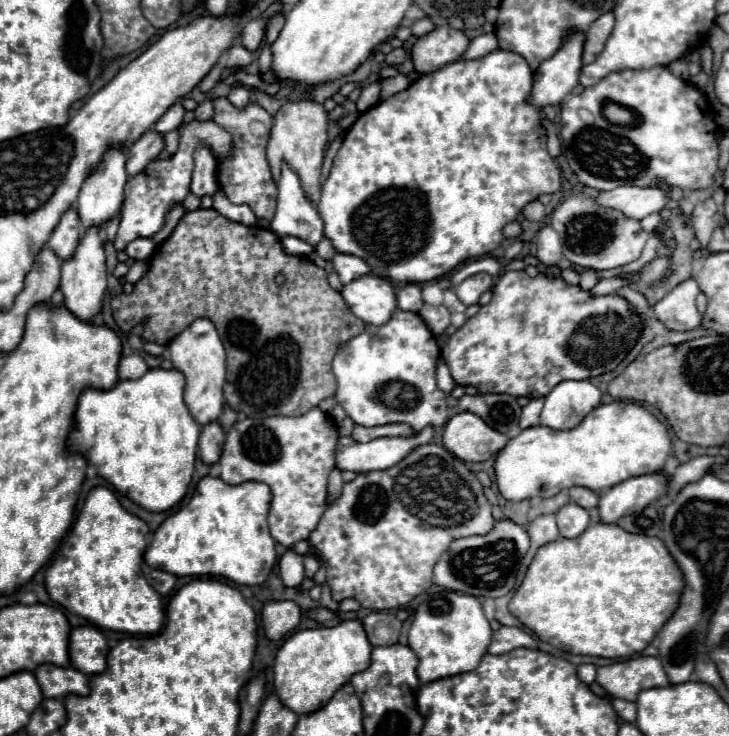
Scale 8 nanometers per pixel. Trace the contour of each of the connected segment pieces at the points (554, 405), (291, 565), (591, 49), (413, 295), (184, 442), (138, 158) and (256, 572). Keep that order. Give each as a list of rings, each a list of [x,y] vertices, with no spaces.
[[[560,381],[560,385],[544,397],[540,425],[572,429],[600,405],[600,397],[600,389],[590,381]]]
[[[286,551],[280,561],[278,561],[278,567],[280,567],[280,577],[282,577],[282,583],[284,587],[298,587],[304,579],[304,567],[302,567],[302,555],[296,555],[294,551]]]
[[[604,13],[590,25],[590,29],[586,31],[586,43],[584,43],[584,55],[582,55],[582,61],[586,65],[592,63],[602,53],[612,29],[614,29],[614,13]]]
[[[404,285],[404,287],[400,287],[398,293],[396,293],[396,301],[398,301],[400,309],[414,311],[414,313],[420,311],[420,307],[424,305],[418,285]]]
[[[148,369],[140,379],[118,381],[106,391],[94,387],[84,389],[76,407],[76,425],[68,439],[70,449],[80,451],[104,479],[148,511],[168,511],[178,505],[192,481],[202,427],[194,421],[184,403],[184,383],[184,375],[178,369]]]
[[[154,129],[146,131],[138,141],[134,141],[134,145],[130,147],[130,159],[126,163],[128,167],[128,175],[136,175],[140,171],[144,171],[144,167],[154,161],[166,147],[164,135],[156,133]]]
[[[202,477],[188,505],[174,511],[156,529],[144,561],[172,575],[216,575],[238,585],[260,585],[276,563],[276,541],[266,523],[270,487],[258,481],[228,485],[220,477]]]

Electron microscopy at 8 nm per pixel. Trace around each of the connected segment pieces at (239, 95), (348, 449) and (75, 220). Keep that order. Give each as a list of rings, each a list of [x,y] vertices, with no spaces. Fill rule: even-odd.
[[[234,85],[232,91],[230,91],[230,95],[228,95],[228,99],[230,99],[230,103],[232,103],[234,107],[242,109],[242,107],[246,107],[248,101],[250,101],[250,91],[248,91],[244,85]]]
[[[424,427],[414,437],[380,437],[370,443],[356,443],[352,437],[340,439],[340,449],[336,453],[336,467],[340,471],[348,469],[354,473],[368,473],[374,469],[390,469],[402,461],[414,447],[424,445],[432,439],[434,427]]]
[[[72,207],[64,213],[60,223],[52,231],[52,237],[50,237],[48,245],[60,259],[68,259],[70,255],[74,254],[84,233],[85,229],[82,228],[80,217],[78,217],[76,209]]]

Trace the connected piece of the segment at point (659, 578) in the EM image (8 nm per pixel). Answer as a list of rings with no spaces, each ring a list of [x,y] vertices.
[[[594,523],[578,539],[556,539],[538,549],[522,585],[510,599],[510,613],[556,649],[620,659],[640,653],[656,637],[674,613],[682,587],[682,573],[658,537],[634,535],[614,523]]]

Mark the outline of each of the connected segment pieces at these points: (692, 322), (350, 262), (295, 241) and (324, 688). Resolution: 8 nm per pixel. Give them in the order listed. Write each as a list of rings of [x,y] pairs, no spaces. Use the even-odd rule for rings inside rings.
[[[686,279],[676,285],[662,301],[654,305],[654,311],[662,323],[672,331],[696,329],[702,323],[702,315],[696,307],[698,285],[694,279]]]
[[[336,253],[332,257],[332,265],[334,265],[334,271],[338,273],[338,277],[344,285],[350,283],[352,279],[360,277],[360,275],[370,273],[370,267],[360,257],[348,255],[348,253]]]
[[[284,237],[282,247],[292,255],[310,255],[314,251],[312,245],[308,245],[306,241],[300,241],[298,237]]]
[[[342,621],[336,627],[316,627],[292,633],[278,649],[274,659],[274,693],[282,705],[298,715],[324,707],[336,689],[346,685],[352,675],[370,665],[372,645],[360,621]]]

